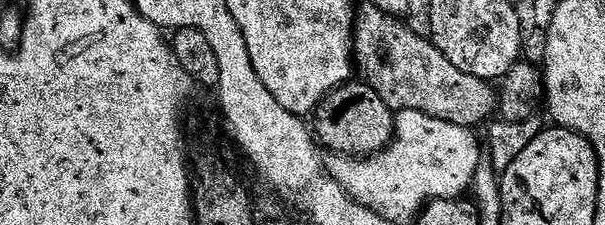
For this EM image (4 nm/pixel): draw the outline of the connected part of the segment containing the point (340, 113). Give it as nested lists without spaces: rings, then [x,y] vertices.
[[[352,80],[329,92],[321,100],[313,115],[313,134],[324,151],[352,160],[379,154],[395,136],[395,114],[362,80]]]

